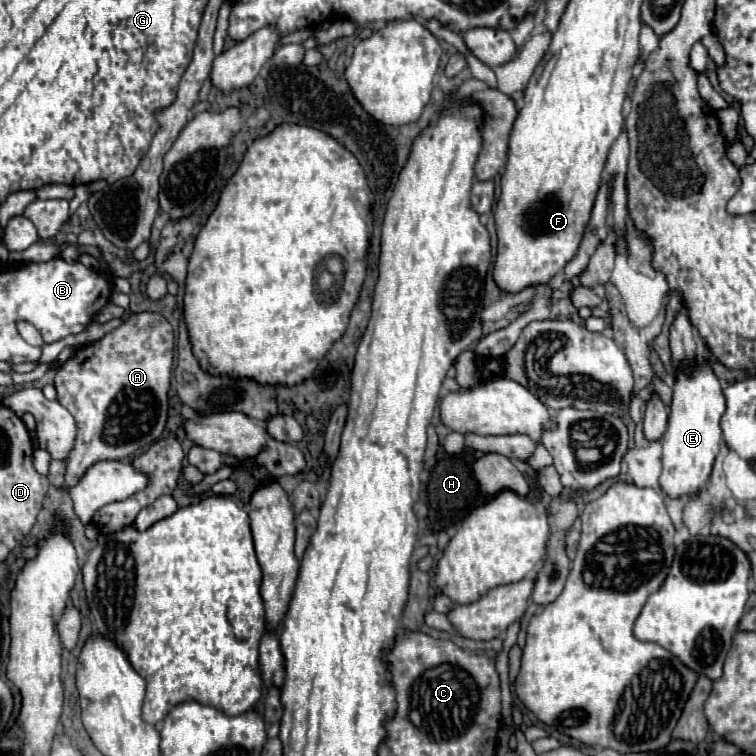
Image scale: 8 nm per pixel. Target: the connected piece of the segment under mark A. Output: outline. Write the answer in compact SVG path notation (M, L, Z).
M155 312L131 314L127 322L119 328L105 334L101 340L95 340L83 348L77 348L75 354L57 368L55 390L57 400L73 414L77 422L77 440L75 448L69 454L65 470L65 486L71 488L81 480L85 468L93 466L97 460L125 460L133 456L139 448L145 450L157 442L163 434L167 422L167 392L171 384L171 366L173 366L173 328L165 316Z

